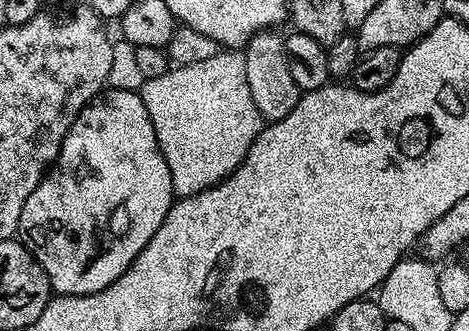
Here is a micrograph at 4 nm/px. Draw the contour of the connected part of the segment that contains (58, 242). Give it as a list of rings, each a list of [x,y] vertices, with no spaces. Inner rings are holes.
[[[109,89],[100,97],[88,103],[79,113],[79,117],[71,125],[67,137],[63,137],[63,145],[57,154],[57,161],[46,171],[45,176],[35,185],[31,197],[27,197],[27,205],[23,205],[23,213],[19,213],[19,225],[17,226],[17,235],[19,241],[43,265],[43,273],[47,273],[47,281],[50,288],[57,295],[90,295],[99,293],[107,289],[147,249],[147,241],[155,237],[155,232],[159,230],[159,225],[163,225],[163,217],[173,208],[175,196],[173,193],[173,182],[171,181],[171,169],[167,169],[167,161],[159,149],[159,141],[155,137],[155,129],[151,125],[151,117],[147,113],[147,105],[143,105],[140,94],[136,90],[114,90]]]

